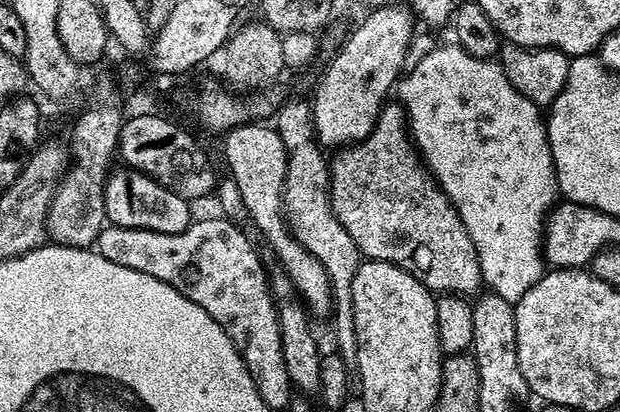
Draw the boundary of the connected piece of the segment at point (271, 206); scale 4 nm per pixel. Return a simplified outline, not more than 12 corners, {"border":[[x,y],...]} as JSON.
{"border":[[252,121],[226,132],[223,155],[247,219],[308,312],[334,299],[320,261],[282,212],[287,153]]}

